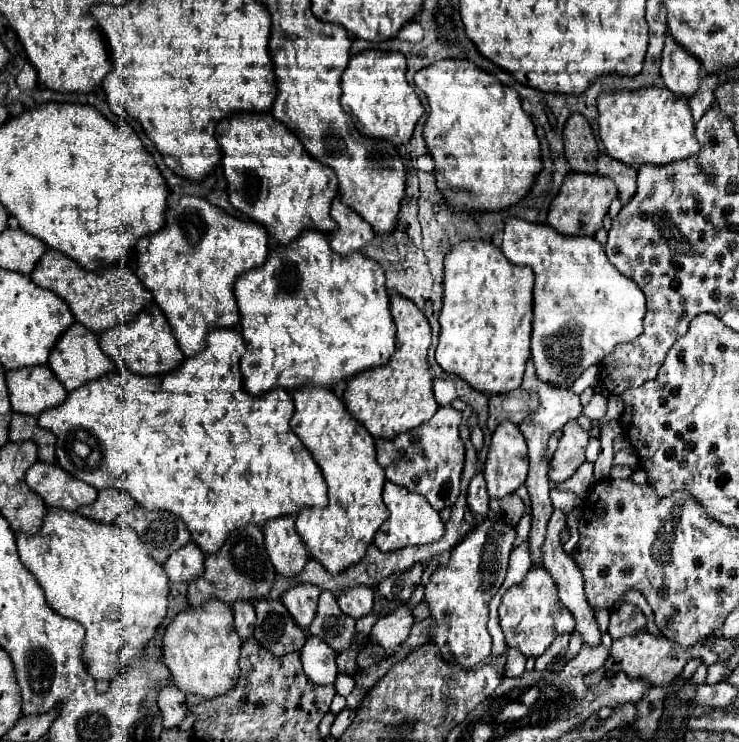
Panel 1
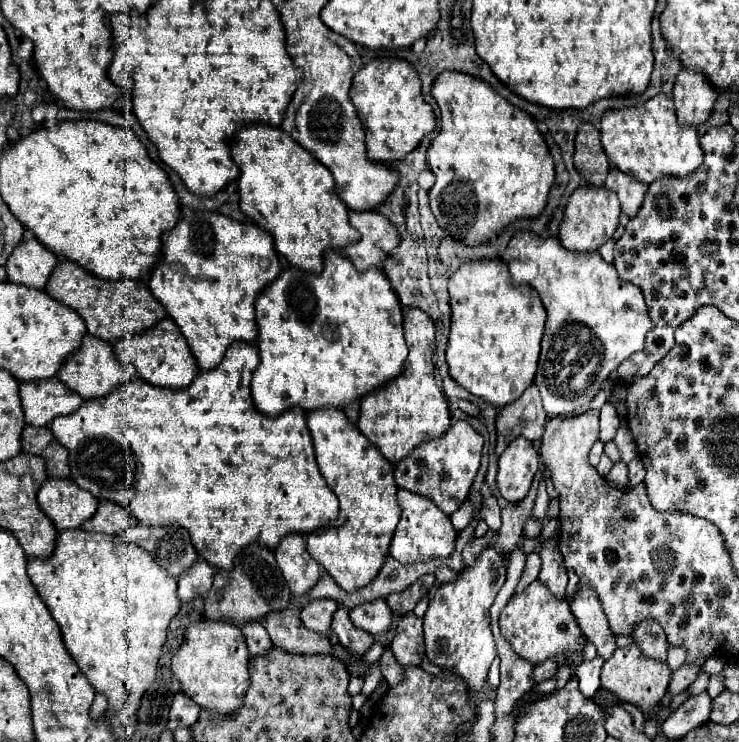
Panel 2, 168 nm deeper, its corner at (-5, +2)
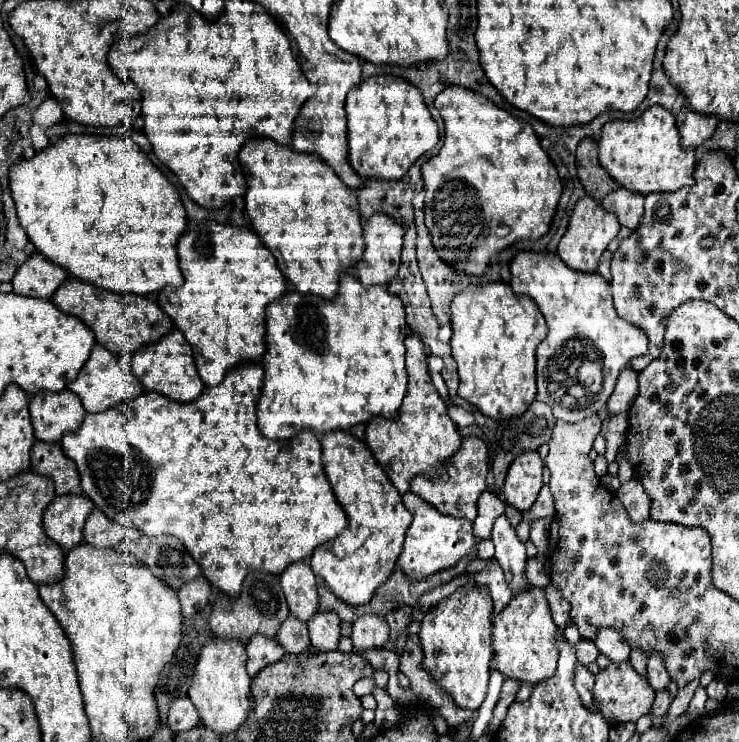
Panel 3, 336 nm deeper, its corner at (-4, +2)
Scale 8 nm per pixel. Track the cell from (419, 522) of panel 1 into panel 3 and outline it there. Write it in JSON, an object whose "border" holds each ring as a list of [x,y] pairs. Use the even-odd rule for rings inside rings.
{"border":[[[408,492],[404,496],[406,508],[412,512],[414,520],[406,532],[404,552],[398,558],[398,566],[412,580],[424,580],[440,570],[456,566],[462,558],[470,556],[476,550],[476,536],[472,534],[472,522],[464,518],[450,518],[434,510],[432,504],[422,500],[420,496]]]}

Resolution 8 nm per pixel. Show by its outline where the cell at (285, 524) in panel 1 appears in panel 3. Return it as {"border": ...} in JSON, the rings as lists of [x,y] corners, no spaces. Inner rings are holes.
{"border":[[[308,562],[290,564],[280,578],[280,586],[288,600],[292,616],[302,622],[308,622],[318,612],[320,600],[316,590],[316,576]]]}

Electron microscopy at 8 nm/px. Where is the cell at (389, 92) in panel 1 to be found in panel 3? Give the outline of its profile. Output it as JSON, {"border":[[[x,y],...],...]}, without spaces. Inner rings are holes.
{"border":[[[378,74],[364,80],[346,98],[348,120],[348,160],[362,178],[400,180],[410,166],[438,144],[438,126],[430,116],[422,92],[414,84]]]}

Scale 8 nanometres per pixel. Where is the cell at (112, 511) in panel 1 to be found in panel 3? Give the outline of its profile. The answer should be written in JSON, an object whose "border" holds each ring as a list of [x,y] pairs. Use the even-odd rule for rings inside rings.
{"border":[[[92,510],[84,524],[84,542],[96,548],[112,548],[126,538],[126,528],[122,524],[112,524],[104,512]]]}

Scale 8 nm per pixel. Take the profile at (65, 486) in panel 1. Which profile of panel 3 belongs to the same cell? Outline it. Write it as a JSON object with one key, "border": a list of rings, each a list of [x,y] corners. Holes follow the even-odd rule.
{"border":[[[56,496],[44,516],[46,536],[64,550],[82,544],[82,528],[92,510],[94,502],[88,496]]]}

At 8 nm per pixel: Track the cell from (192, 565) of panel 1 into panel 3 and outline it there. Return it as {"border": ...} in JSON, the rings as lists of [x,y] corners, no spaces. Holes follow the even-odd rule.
{"border":[[[198,576],[196,580],[192,580],[190,584],[184,584],[178,590],[178,598],[182,604],[182,616],[190,618],[192,614],[196,614],[198,610],[202,610],[208,604],[210,584],[206,584],[206,578]]]}

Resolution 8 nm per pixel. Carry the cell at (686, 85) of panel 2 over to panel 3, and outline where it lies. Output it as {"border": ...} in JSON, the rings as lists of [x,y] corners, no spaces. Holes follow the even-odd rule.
{"border":[[[686,106],[682,110],[684,112],[680,112],[676,116],[676,126],[678,126],[678,132],[682,136],[682,146],[686,150],[698,148],[714,134],[714,130],[718,126],[718,118],[690,112]]]}

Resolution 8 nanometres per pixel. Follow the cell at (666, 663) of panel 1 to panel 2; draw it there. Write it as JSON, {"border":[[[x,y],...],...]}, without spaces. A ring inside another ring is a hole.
{"border":[[[629,644],[627,648],[617,648],[613,656],[605,660],[605,666],[601,672],[601,686],[617,694],[619,700],[631,702],[639,706],[645,714],[649,714],[655,708],[655,704],[667,694],[671,676],[673,676],[673,670],[667,666],[667,662],[647,658],[643,656],[637,644]]]}

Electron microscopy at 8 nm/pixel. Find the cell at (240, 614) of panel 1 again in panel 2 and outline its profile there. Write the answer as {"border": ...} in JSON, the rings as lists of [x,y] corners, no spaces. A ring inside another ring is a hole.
{"border":[[[247,622],[241,626],[243,630],[243,636],[247,640],[247,648],[249,648],[249,654],[251,656],[259,656],[259,654],[265,654],[273,644],[271,644],[271,638],[267,636],[265,628],[257,622]]]}

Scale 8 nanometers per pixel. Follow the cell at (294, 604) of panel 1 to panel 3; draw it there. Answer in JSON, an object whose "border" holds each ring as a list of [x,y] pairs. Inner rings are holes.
{"border":[[[318,612],[308,624],[310,644],[316,652],[330,652],[338,648],[340,640],[340,620],[334,612]]]}

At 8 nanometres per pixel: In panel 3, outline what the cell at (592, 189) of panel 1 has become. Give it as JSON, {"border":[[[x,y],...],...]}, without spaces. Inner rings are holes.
{"border":[[[584,196],[582,200],[578,200],[572,216],[570,216],[570,224],[566,234],[560,240],[558,246],[558,256],[562,258],[562,262],[578,272],[598,272],[598,262],[602,252],[608,248],[608,244],[616,238],[620,230],[618,218],[610,212],[606,212],[594,198]]]}

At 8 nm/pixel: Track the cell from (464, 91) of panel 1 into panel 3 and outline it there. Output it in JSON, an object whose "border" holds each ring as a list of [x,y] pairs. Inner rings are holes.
{"border":[[[446,88],[446,92],[436,96],[434,106],[444,120],[446,138],[440,152],[422,164],[426,192],[424,222],[440,260],[458,272],[480,278],[504,248],[512,246],[516,240],[538,240],[550,230],[562,184],[556,166],[542,150],[530,124],[510,116],[496,104],[490,104],[484,96],[466,92],[466,88]]]}

